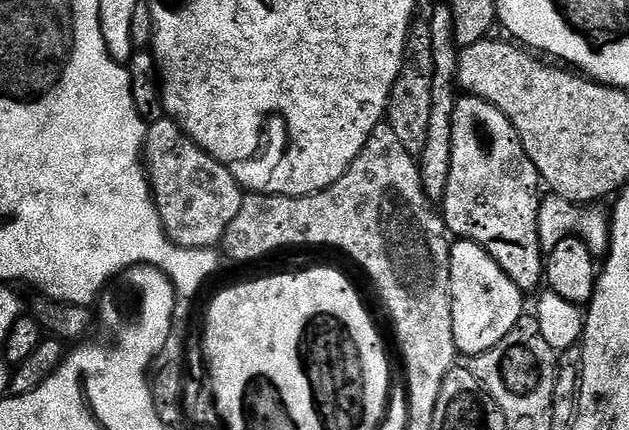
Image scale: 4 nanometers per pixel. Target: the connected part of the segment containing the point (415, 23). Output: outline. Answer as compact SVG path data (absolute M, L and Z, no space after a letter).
M424 17L412 20L412 27L408 30L408 40L402 57L402 69L394 81L386 116L386 122L390 125L390 129L394 129L398 141L402 141L402 146L414 157L419 157L426 147L433 96L434 52L428 22L429 20Z

